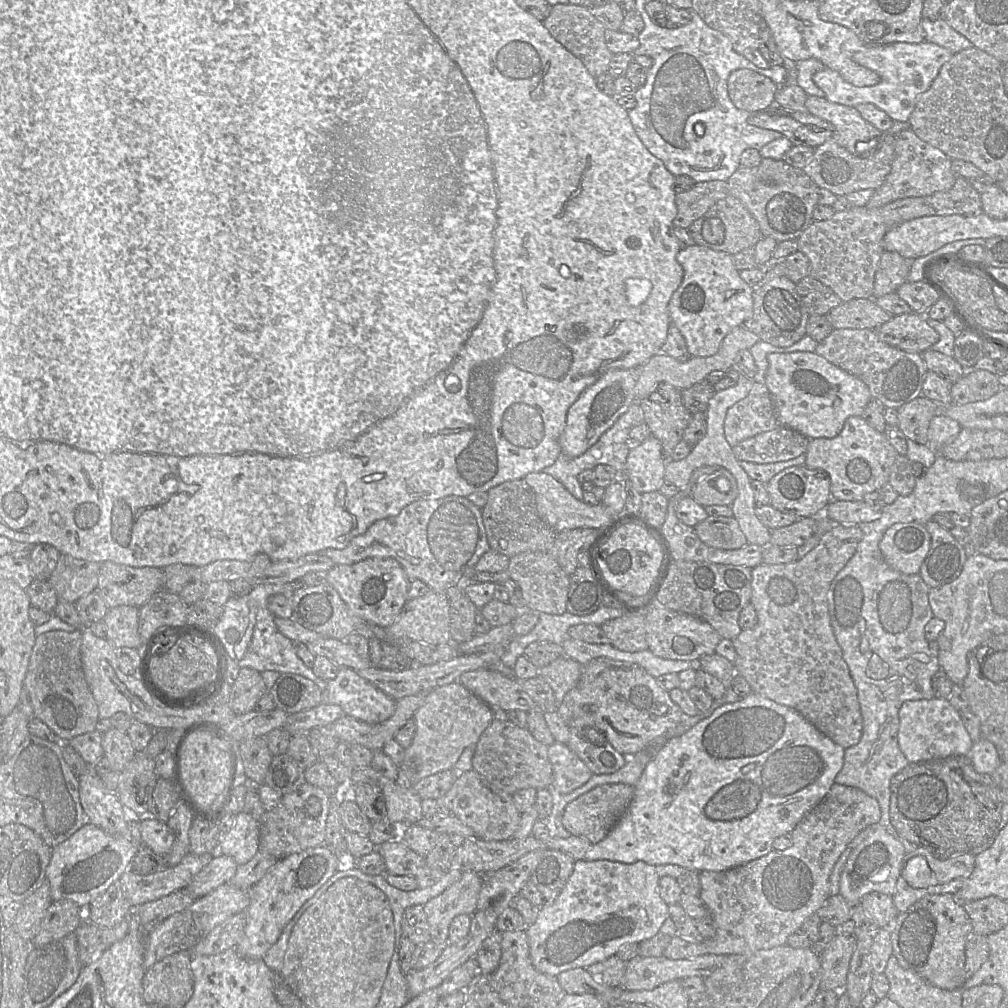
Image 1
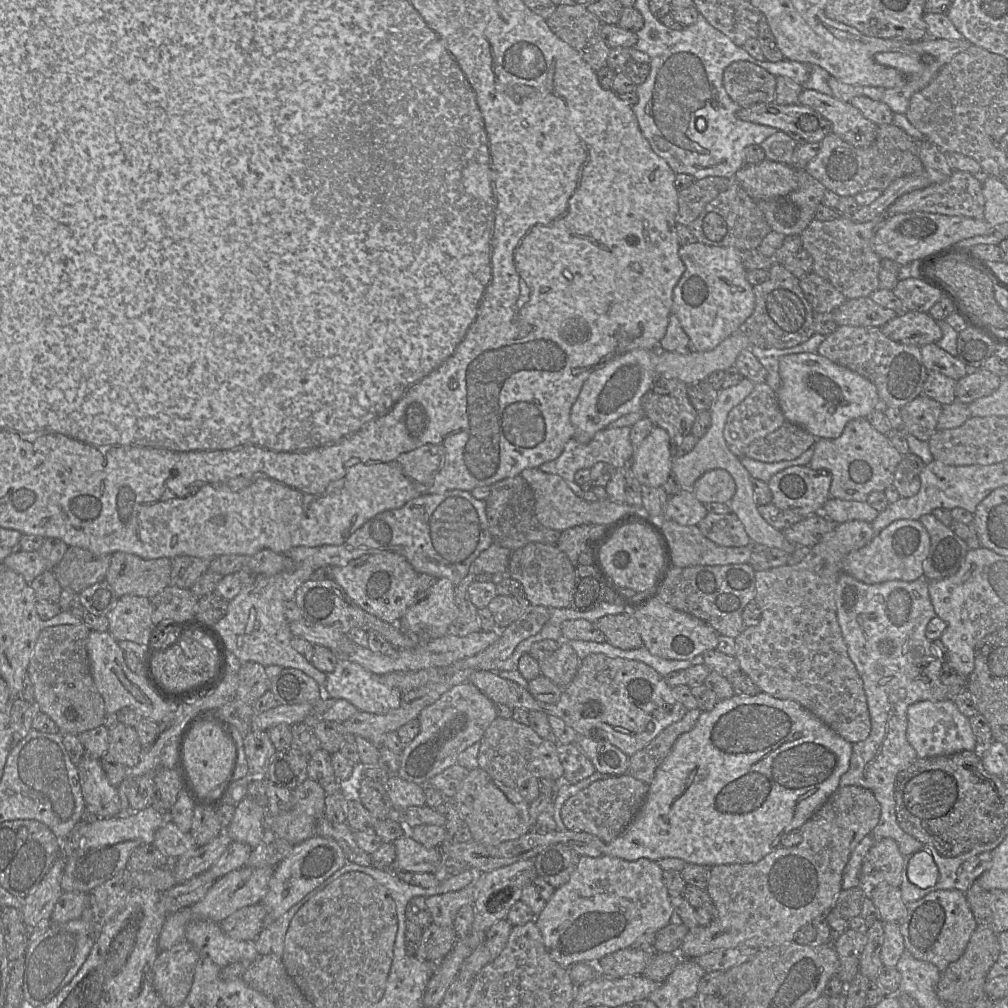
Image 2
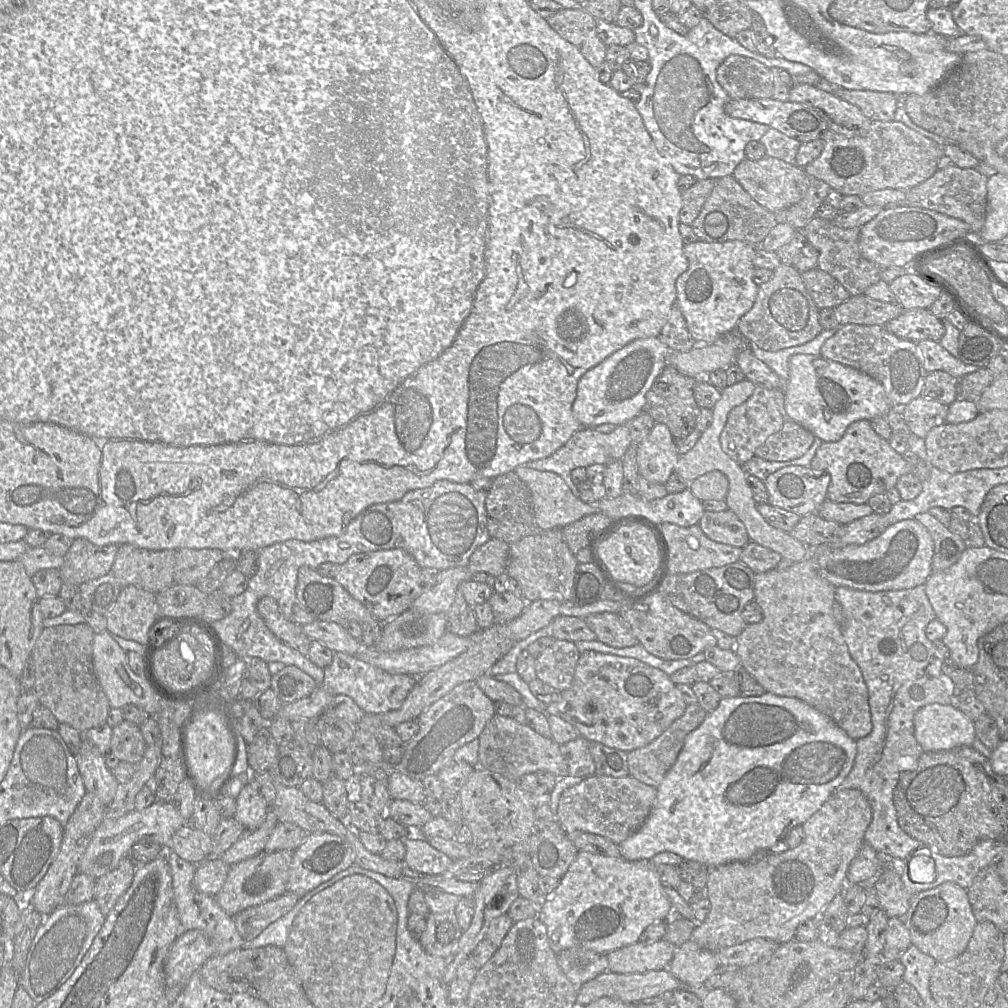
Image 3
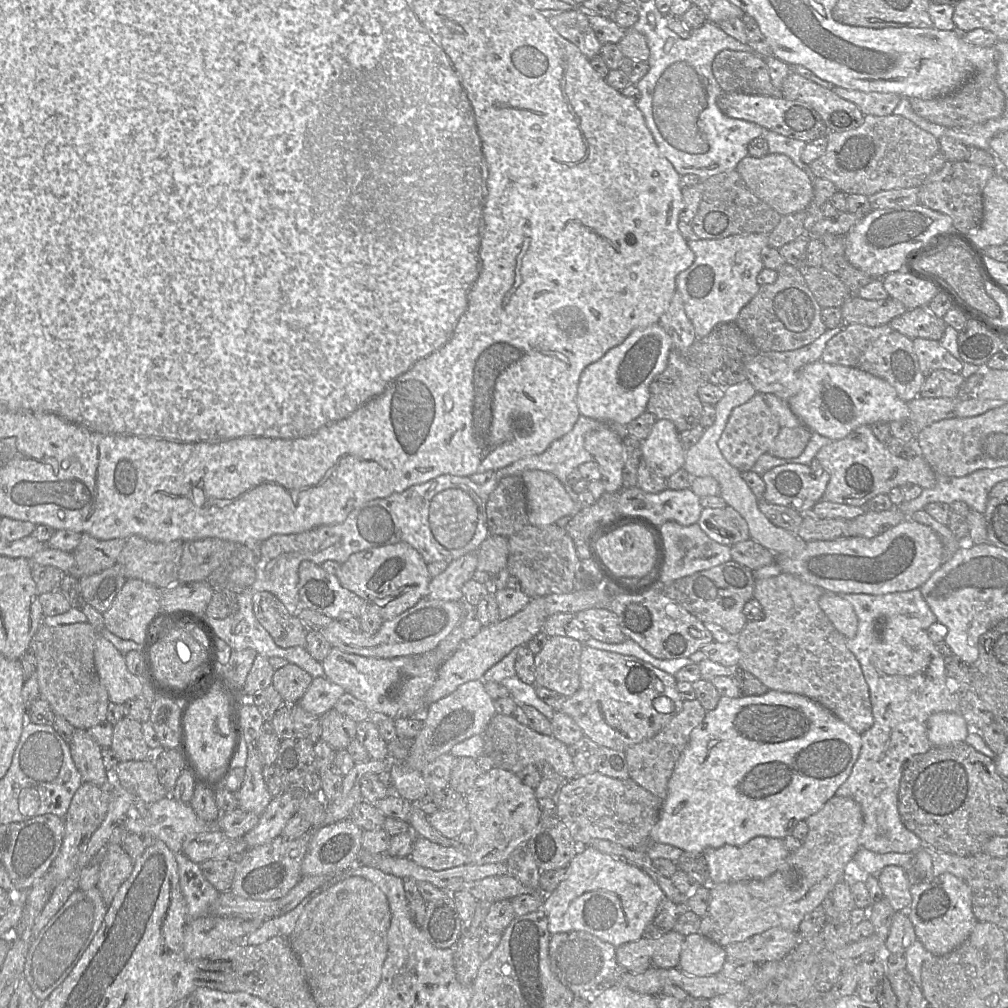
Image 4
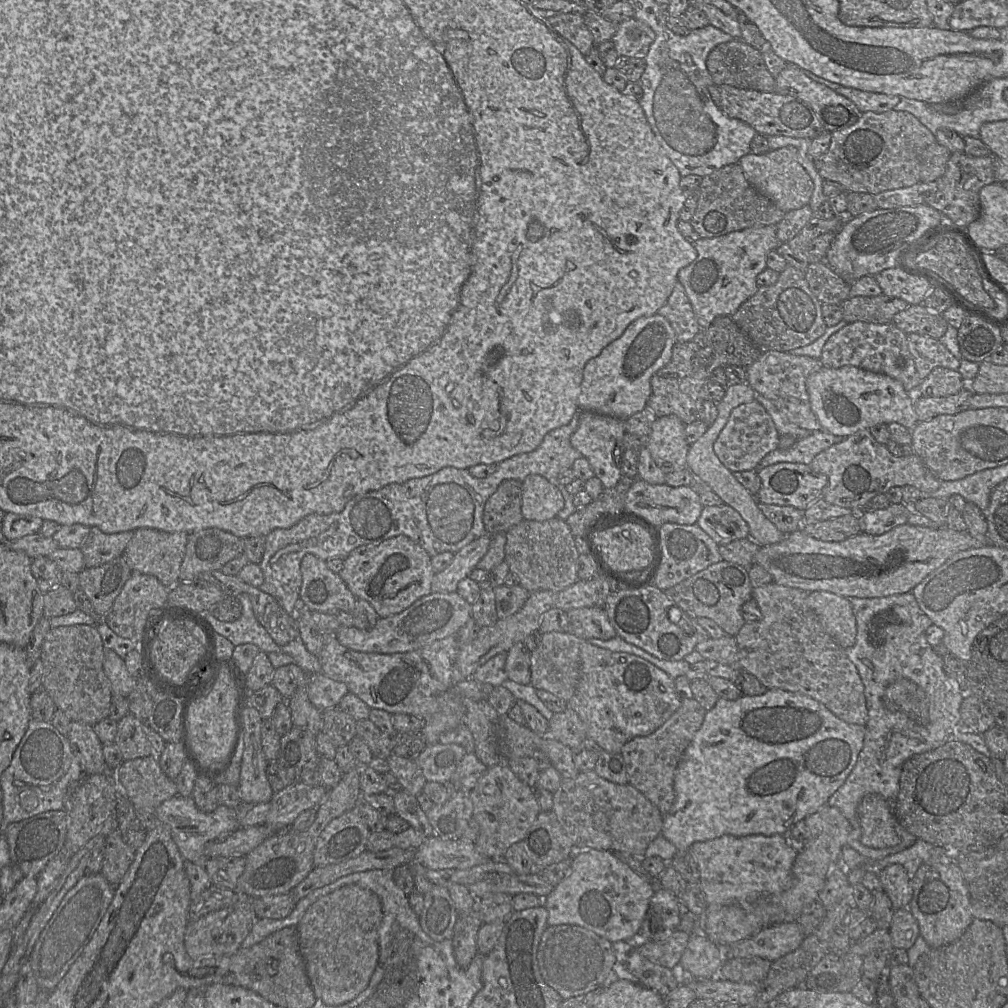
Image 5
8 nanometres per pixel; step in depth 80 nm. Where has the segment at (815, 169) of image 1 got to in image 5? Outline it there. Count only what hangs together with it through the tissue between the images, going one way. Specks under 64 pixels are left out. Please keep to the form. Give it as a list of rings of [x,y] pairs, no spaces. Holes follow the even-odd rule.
[[[864,112],[855,124],[832,132],[828,151],[813,160],[823,179],[841,184],[847,192],[876,195],[920,182],[922,154],[935,142],[935,135],[909,112]]]

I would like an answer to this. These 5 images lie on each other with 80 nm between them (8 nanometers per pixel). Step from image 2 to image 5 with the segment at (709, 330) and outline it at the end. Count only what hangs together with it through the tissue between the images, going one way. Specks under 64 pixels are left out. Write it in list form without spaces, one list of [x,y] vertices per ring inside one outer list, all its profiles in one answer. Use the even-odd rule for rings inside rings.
[[[777,225],[750,227],[694,243],[697,258],[679,270],[678,281],[690,300],[698,324],[706,328],[718,316],[732,316],[758,291],[757,276],[766,268],[770,251],[780,245]]]

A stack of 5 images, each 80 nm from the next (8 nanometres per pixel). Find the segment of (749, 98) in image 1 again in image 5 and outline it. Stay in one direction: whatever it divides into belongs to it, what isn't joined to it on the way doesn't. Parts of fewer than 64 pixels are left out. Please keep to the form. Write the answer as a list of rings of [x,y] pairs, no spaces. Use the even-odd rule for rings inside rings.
[[[742,39],[717,45],[708,55],[707,69],[716,85],[774,92],[775,78],[761,52]]]

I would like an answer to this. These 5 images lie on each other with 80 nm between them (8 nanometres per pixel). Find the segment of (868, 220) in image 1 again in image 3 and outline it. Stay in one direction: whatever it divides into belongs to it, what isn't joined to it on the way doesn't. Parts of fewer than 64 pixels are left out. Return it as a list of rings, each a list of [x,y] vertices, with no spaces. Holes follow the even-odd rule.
[[[944,160],[932,177],[906,191],[905,204],[901,205],[934,210],[962,220],[969,225],[971,234],[978,235],[986,219],[988,179],[976,168],[959,168]],[[814,217],[803,229],[797,231],[803,231],[808,243],[818,250],[818,268],[838,280],[851,296],[864,294],[868,287],[881,280],[882,269],[860,253],[860,228],[844,229],[836,226],[833,221]]]

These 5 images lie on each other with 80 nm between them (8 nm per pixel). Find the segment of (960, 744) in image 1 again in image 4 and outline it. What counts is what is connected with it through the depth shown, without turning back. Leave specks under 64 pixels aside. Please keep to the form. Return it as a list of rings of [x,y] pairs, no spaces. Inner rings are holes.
[[[938,712],[927,720],[927,736],[932,746],[964,742],[971,730],[959,712]]]

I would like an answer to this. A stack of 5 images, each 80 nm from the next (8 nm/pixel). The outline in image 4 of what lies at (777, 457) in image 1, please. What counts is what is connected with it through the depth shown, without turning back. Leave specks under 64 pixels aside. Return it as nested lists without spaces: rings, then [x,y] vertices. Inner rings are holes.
[[[805,425],[797,427],[781,427],[768,450],[778,458],[798,457],[807,446],[812,431]]]

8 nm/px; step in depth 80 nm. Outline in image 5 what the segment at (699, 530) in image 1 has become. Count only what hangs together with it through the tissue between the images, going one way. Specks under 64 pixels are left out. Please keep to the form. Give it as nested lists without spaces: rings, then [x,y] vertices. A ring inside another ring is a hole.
[[[724,503],[704,506],[696,524],[718,545],[749,538],[748,524],[738,511]]]

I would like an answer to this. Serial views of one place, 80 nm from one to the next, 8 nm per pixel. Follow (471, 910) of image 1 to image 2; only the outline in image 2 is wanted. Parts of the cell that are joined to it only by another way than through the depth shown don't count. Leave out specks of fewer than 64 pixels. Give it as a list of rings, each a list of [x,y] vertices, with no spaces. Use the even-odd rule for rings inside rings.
[[[474,885],[444,894],[429,896],[425,903],[431,914],[432,922],[441,926],[453,926],[458,910],[466,905],[473,905]]]

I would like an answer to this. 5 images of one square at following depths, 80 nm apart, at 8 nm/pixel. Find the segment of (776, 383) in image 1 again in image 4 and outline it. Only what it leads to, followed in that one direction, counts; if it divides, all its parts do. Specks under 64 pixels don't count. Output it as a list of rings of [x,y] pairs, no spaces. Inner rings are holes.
[[[822,360],[805,364],[800,370],[800,390],[787,404],[812,432],[831,441],[843,439],[860,425],[878,421],[908,422],[909,408],[886,380],[858,368],[829,364]]]

